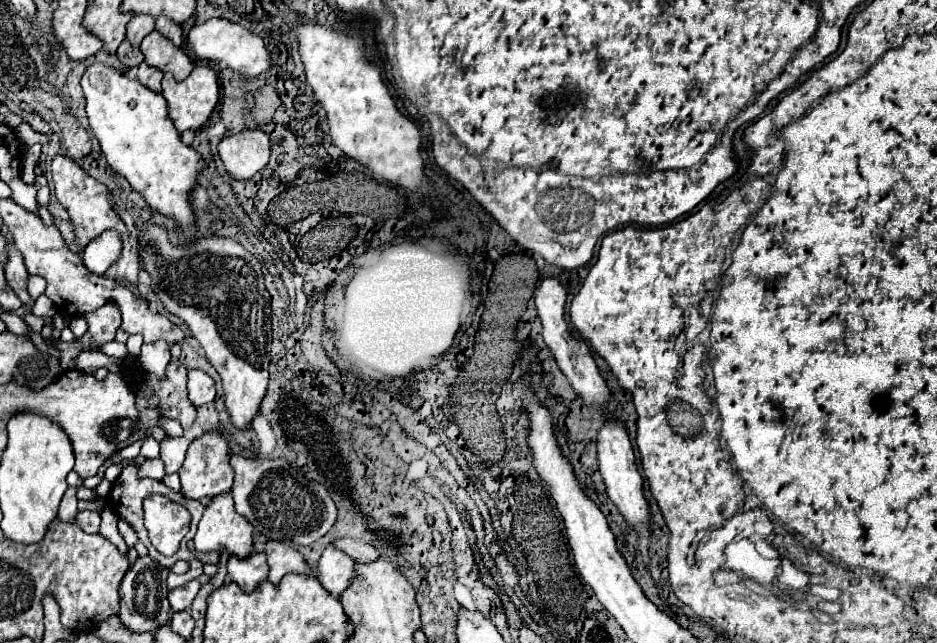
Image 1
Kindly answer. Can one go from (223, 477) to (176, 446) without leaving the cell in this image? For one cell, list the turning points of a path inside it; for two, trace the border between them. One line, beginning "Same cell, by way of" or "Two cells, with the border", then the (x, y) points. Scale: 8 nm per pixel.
Two cells, with the border (178, 472), (178, 470), (183, 466), (183, 463), (185, 462), (186, 452), (189, 448), (190, 442)

